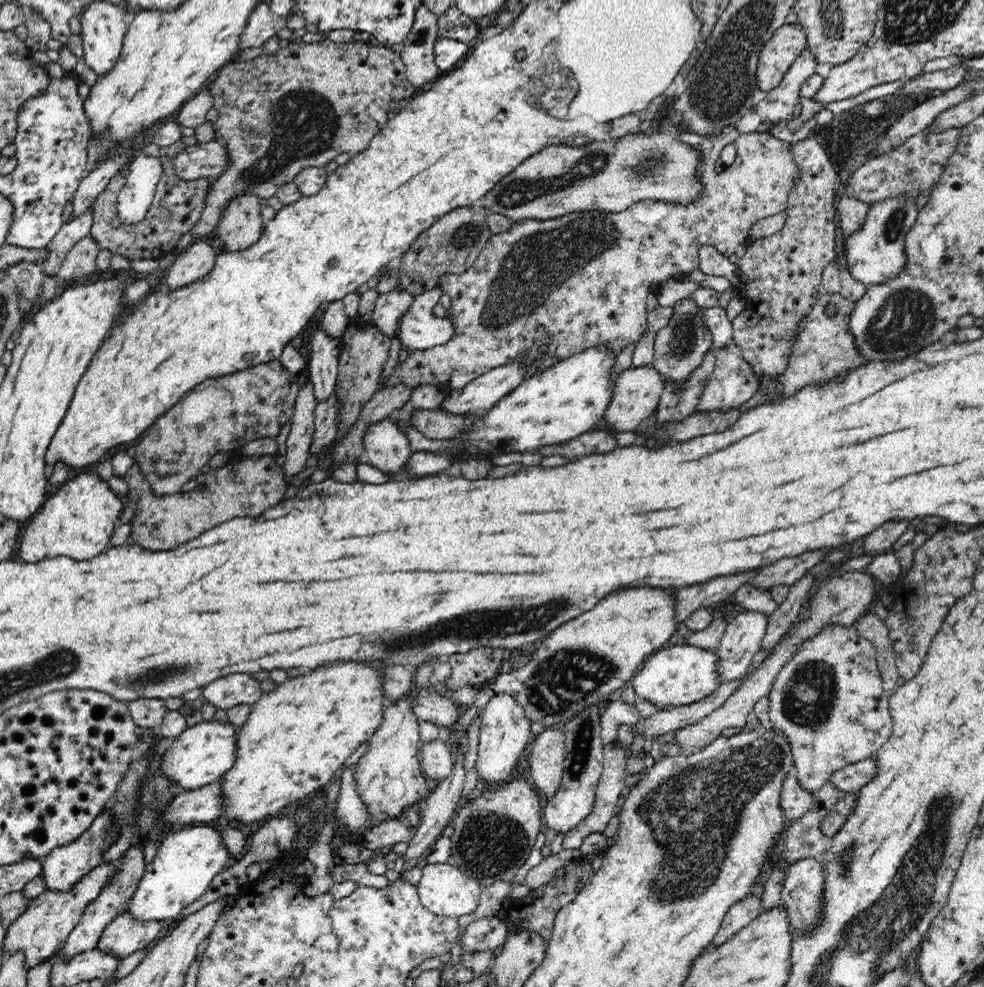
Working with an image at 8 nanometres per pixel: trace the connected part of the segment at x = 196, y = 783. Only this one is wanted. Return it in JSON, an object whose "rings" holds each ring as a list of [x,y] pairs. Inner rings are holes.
{"rings":[[[203,721],[188,727],[175,738],[162,754],[162,766],[158,769],[172,785],[184,791],[219,782],[223,774],[234,766],[236,739],[237,729],[231,722]]]}

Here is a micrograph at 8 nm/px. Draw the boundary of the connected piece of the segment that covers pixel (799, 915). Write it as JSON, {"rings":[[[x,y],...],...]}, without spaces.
{"rings":[[[801,858],[793,863],[785,864],[784,876],[781,902],[787,919],[790,920],[789,924],[792,924],[794,928],[793,934],[811,931],[819,923],[825,870],[820,861]]]}

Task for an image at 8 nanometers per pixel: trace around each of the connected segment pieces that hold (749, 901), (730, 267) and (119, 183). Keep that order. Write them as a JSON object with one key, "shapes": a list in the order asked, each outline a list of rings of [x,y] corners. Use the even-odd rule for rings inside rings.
{"shapes":[[[[752,893],[736,901],[726,912],[712,945],[719,945],[732,938],[739,930],[748,926],[762,911],[761,900]]],[[[702,245],[698,252],[698,268],[708,276],[723,276],[730,284],[737,287],[741,270],[729,261],[729,257],[720,254],[713,246]]],[[[181,136],[178,142],[159,148],[159,159],[162,161],[163,171],[157,184],[157,189],[147,215],[135,226],[122,224],[117,218],[117,196],[123,187],[124,177],[118,173],[114,175],[108,186],[94,198],[88,211],[92,211],[93,223],[90,236],[98,243],[99,250],[109,250],[113,255],[123,254],[131,260],[163,259],[167,260],[171,251],[176,248],[176,242],[190,231],[200,220],[202,210],[206,206],[206,196],[212,186],[209,177],[196,180],[182,179],[176,174],[174,158],[187,147],[197,145],[195,136]]]]}

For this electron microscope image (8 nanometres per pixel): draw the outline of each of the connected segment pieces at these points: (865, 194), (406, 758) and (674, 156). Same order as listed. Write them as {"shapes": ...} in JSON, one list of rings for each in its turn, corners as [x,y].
{"shapes":[[[[960,126],[942,130],[940,133],[931,132],[927,127],[919,134],[908,138],[899,148],[870,157],[848,178],[846,196],[871,203],[894,195],[912,195],[916,198],[922,190],[930,194],[949,156],[958,149],[960,131]]],[[[398,700],[383,710],[383,719],[377,731],[361,751],[362,759],[352,769],[360,798],[369,812],[369,826],[384,820],[402,818],[405,808],[412,803],[423,803],[430,793],[421,769],[419,748],[419,718],[413,713],[409,700]]],[[[666,122],[669,123],[668,133],[658,128],[654,130],[656,134],[653,134],[652,130],[646,134],[641,132],[637,134],[636,131],[615,142],[594,142],[580,147],[556,145],[540,150],[540,154],[530,156],[516,170],[504,176],[478,203],[488,214],[503,214],[512,221],[524,219],[543,221],[582,211],[619,213],[631,204],[645,200],[678,202],[687,205],[703,189],[695,170],[703,156],[700,151],[694,149],[694,146],[676,138],[681,133],[687,132],[681,124]]]]}

